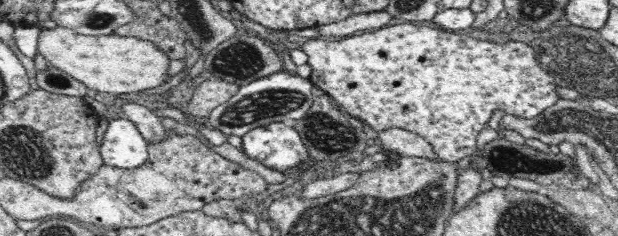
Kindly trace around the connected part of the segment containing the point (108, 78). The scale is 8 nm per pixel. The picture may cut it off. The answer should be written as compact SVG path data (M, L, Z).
M65 27L43 29L39 33L38 51L49 65L71 75L87 88L113 95L140 93L169 82L171 57L154 42L137 37L117 35L99 36L77 34Z

